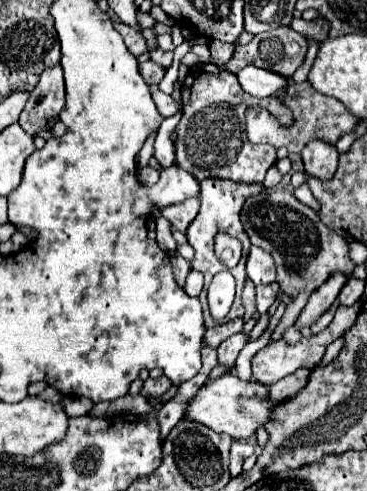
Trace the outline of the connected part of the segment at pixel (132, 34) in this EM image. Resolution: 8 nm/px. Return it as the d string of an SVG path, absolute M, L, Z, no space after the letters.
M117 23L117 25L115 25L115 29L121 33L121 37L123 37L123 41L125 41L127 49L129 49L135 57L147 51L145 37L143 37L139 31L131 29L131 27L129 27L129 25L125 25L125 23Z

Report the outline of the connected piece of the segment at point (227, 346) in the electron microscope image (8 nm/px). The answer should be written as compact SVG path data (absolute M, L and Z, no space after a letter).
M245 333L231 335L227 341L223 341L217 347L217 361L219 361L219 365L231 369L235 365L235 359L237 359L239 351L245 347L245 343L247 343L247 335Z

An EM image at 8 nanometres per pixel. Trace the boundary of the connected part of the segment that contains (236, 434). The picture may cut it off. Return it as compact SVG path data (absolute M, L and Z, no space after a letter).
M227 373L219 379L207 381L199 389L199 393L189 401L183 419L201 423L215 433L227 433L233 439L247 439L255 435L257 427L263 427L263 421L267 421L273 407L275 403L269 401L265 385L259 385L257 381L241 381L237 375Z

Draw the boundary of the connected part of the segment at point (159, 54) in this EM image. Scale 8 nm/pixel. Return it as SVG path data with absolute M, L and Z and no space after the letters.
M157 47L157 49L151 53L151 59L153 59L157 65L161 65L163 69L169 69L171 63L173 63L173 53L171 53L171 51L163 51L163 49Z

